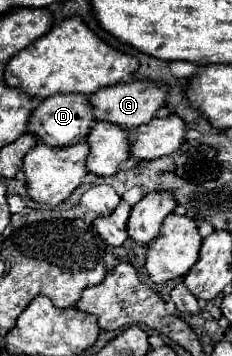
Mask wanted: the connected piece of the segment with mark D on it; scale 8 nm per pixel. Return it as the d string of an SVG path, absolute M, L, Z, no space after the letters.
M54 94L50 98L40 100L36 110L32 110L28 120L28 132L36 134L36 138L48 146L72 146L88 136L90 124L94 124L94 118L92 118L92 106L88 104L88 96Z

